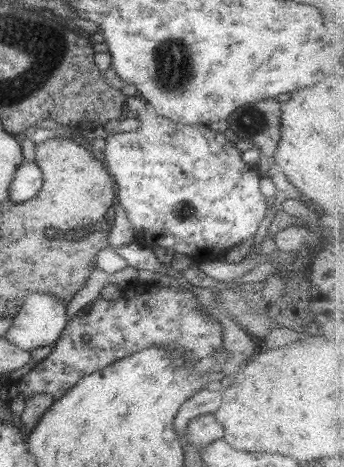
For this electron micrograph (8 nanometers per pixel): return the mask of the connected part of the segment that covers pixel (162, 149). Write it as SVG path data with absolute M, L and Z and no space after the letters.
M128 97L126 102L141 124L128 132L105 135L102 162L115 181L116 199L133 227L136 239L148 235L152 246L174 249L201 264L221 258L232 247L254 236L267 211L265 197L259 192L260 175L256 164L242 163L241 153L234 148L234 143L226 140L222 132L208 129L206 124L182 125L170 121L156 115L136 97Z

